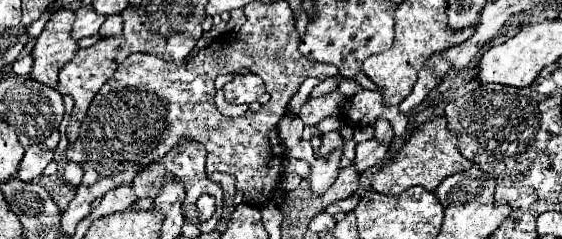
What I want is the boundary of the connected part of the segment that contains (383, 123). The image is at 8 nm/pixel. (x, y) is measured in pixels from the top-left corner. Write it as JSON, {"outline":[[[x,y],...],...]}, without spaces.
{"outline":[[[379,117],[375,123],[375,134],[374,138],[383,142],[388,148],[390,147],[390,142],[394,137],[393,130],[388,121]]]}

